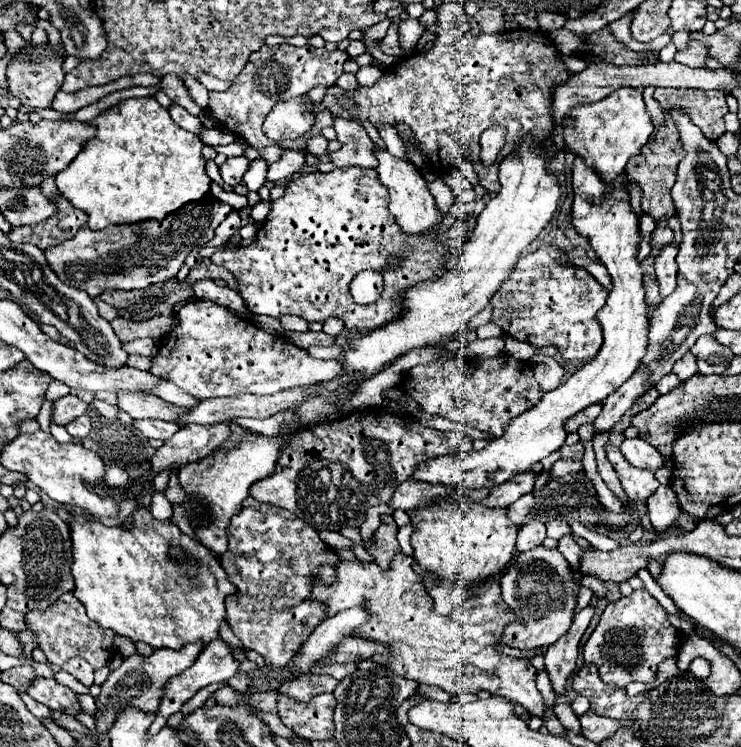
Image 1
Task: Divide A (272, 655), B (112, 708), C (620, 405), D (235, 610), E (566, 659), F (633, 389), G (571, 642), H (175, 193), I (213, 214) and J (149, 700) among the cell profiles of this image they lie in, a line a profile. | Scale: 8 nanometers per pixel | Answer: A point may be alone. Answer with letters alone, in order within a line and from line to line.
A D
B J
C F
E G
H
I

